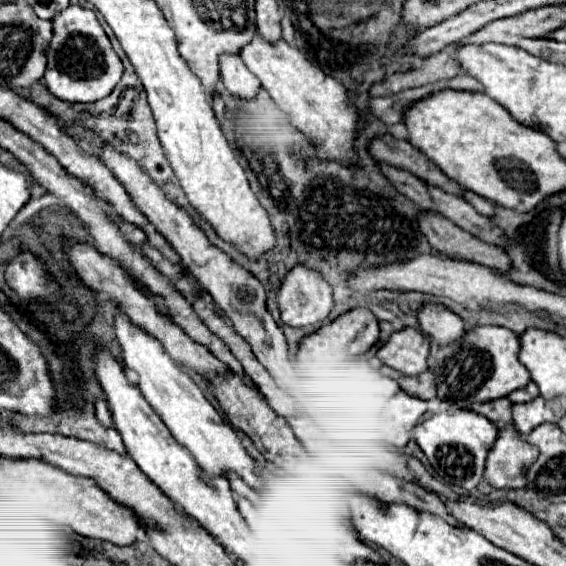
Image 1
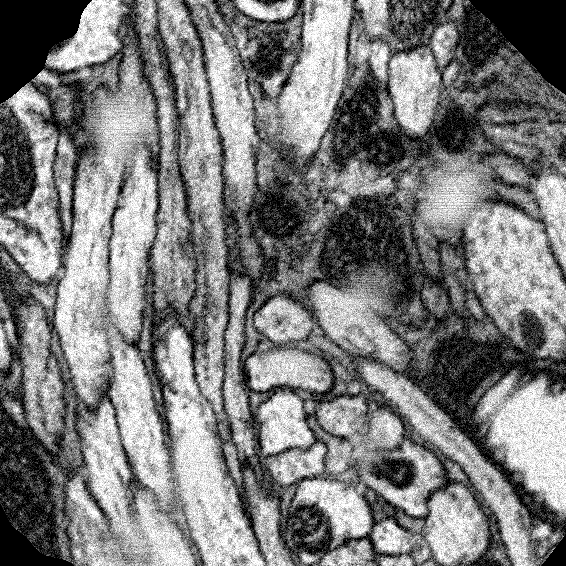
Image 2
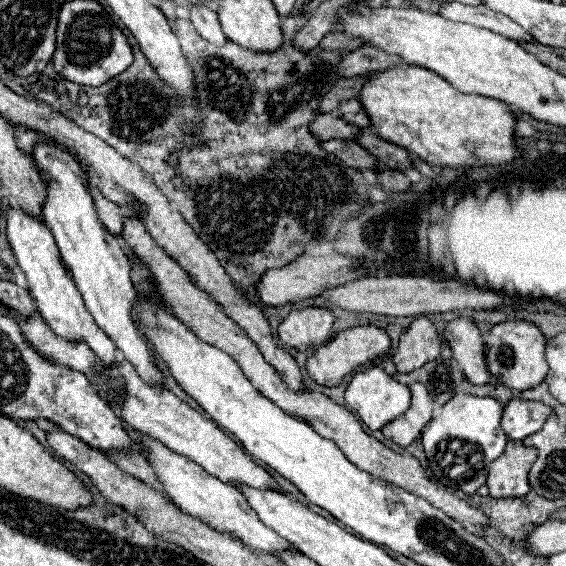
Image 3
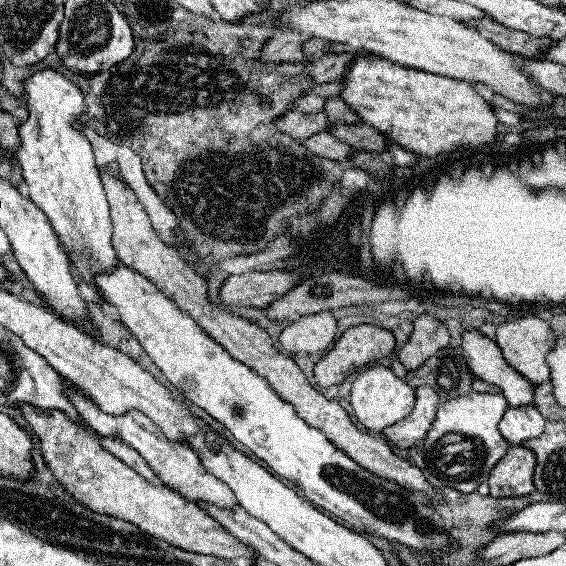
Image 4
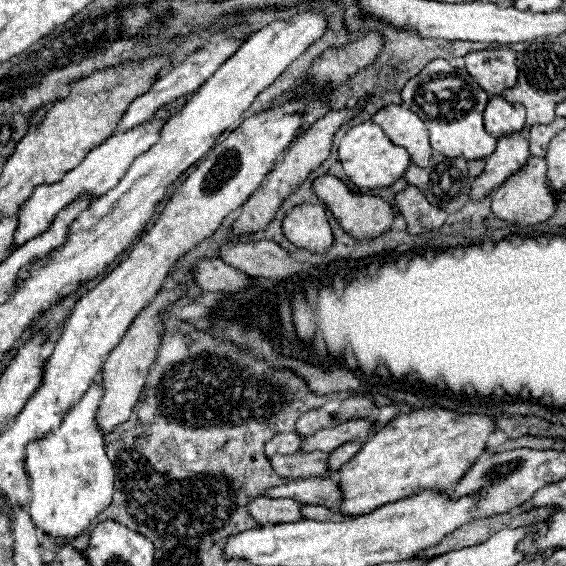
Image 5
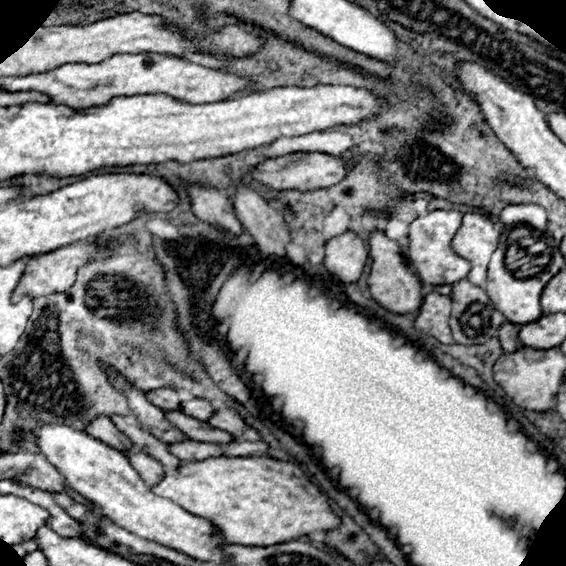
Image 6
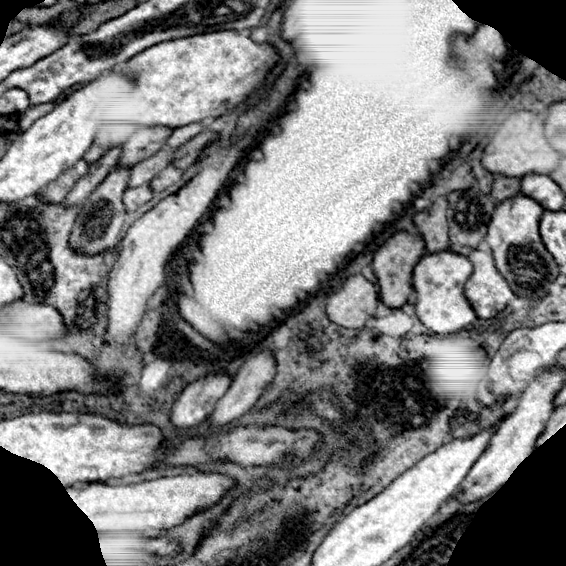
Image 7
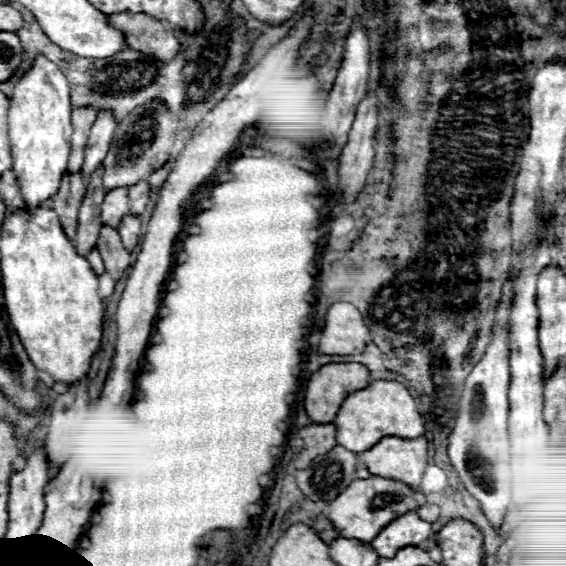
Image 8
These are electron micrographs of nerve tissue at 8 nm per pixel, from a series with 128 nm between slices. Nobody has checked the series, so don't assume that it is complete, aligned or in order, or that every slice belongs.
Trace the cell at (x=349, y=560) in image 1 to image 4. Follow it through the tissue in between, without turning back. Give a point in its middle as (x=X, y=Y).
(x=117, y=383)

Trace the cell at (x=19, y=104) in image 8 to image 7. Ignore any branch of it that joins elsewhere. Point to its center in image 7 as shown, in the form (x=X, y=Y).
(x=56, y=142)

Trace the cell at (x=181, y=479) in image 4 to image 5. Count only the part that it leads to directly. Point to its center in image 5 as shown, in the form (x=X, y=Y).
(x=104, y=165)

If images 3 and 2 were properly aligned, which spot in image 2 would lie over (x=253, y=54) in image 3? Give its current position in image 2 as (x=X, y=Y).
(x=400, y=84)

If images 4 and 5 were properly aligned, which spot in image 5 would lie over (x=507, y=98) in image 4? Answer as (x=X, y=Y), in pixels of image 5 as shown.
(x=523, y=446)

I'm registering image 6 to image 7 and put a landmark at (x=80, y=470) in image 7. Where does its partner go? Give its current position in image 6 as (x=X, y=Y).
(x=54, y=128)

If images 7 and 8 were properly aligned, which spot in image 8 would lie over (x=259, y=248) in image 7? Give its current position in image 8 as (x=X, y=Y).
(x=240, y=283)

